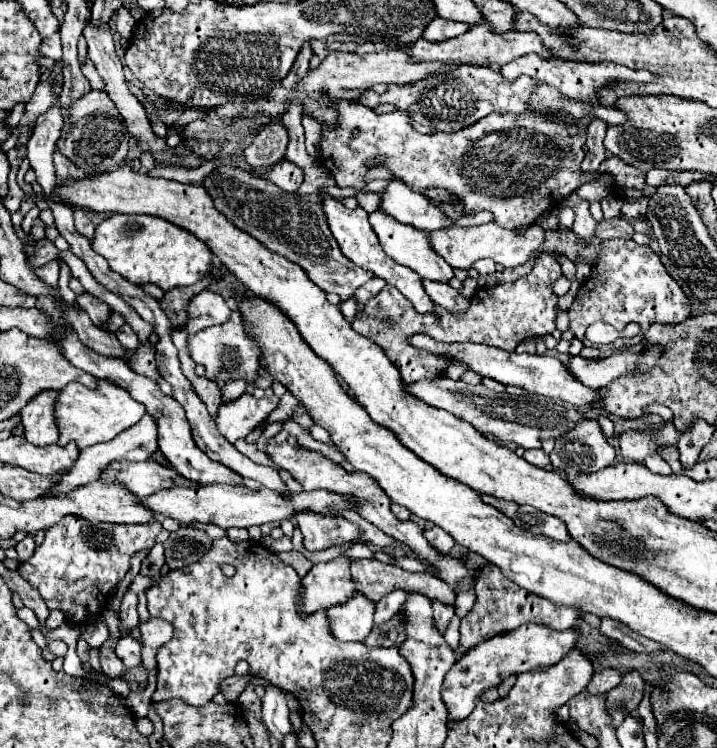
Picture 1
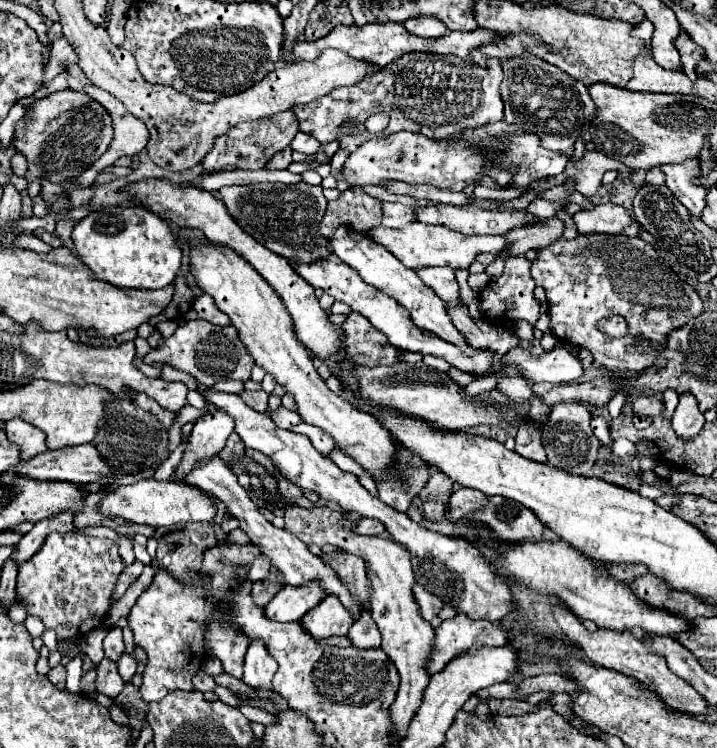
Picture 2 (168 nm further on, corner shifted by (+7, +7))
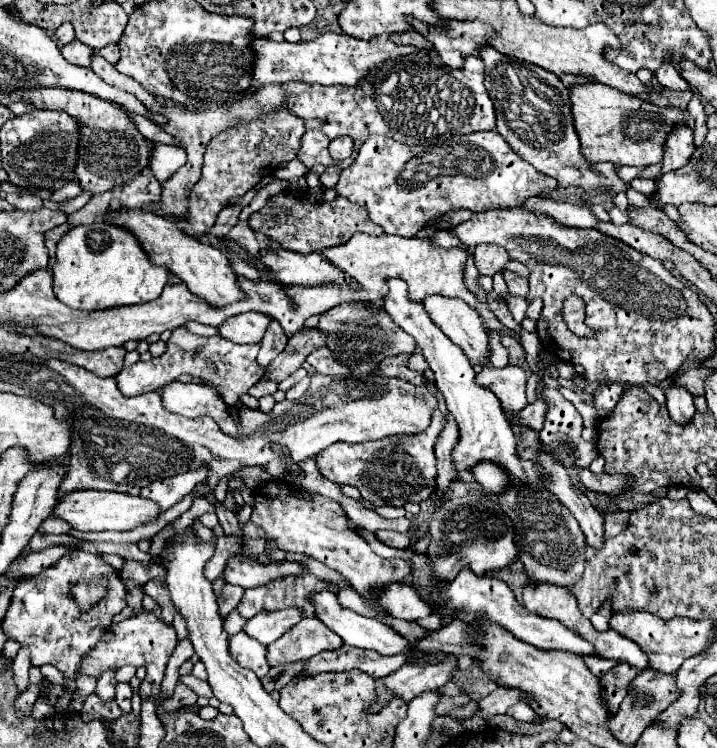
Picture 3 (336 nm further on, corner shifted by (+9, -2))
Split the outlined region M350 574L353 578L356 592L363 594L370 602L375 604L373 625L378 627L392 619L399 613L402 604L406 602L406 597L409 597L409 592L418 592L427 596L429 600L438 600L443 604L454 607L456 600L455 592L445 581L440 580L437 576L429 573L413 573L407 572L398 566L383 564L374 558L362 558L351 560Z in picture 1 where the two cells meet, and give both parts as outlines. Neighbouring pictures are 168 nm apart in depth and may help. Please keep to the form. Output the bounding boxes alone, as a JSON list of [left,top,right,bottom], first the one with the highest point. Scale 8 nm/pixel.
[[350,558,456,607],[373,589,409,627]]

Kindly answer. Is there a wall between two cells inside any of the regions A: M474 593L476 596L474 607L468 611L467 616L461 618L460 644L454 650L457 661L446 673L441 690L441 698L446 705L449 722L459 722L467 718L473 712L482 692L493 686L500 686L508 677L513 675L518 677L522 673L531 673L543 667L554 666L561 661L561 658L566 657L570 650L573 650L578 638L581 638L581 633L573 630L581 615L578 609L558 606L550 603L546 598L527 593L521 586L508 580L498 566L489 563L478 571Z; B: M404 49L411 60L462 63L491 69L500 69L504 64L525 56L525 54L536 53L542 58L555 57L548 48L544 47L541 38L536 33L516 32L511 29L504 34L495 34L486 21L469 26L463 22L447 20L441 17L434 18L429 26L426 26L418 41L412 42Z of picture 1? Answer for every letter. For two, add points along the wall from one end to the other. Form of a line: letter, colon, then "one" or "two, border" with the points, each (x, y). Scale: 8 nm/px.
A: two, border (572, 629), (557, 630), (540, 622), (526, 623), (470, 647), (457, 659)
B: two, border (469, 26), (464, 33), (442, 41), (430, 41), (420, 37)

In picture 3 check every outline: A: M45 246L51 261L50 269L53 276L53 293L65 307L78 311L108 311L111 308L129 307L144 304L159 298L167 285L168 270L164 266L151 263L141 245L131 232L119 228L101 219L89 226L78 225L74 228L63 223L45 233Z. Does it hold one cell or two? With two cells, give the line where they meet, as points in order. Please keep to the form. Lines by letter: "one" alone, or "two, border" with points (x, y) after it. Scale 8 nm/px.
A: two, border (70, 227), (56, 244), (55, 256), (51, 262)

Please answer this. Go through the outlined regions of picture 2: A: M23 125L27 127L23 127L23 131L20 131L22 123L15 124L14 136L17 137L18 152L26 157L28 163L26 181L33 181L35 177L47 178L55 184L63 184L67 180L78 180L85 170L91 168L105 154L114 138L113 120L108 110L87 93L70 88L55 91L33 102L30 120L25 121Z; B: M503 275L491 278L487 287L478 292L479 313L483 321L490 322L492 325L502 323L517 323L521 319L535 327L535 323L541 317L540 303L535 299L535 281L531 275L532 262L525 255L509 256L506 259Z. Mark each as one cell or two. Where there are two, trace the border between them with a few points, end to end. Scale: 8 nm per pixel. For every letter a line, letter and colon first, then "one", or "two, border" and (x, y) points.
A: one
B: one

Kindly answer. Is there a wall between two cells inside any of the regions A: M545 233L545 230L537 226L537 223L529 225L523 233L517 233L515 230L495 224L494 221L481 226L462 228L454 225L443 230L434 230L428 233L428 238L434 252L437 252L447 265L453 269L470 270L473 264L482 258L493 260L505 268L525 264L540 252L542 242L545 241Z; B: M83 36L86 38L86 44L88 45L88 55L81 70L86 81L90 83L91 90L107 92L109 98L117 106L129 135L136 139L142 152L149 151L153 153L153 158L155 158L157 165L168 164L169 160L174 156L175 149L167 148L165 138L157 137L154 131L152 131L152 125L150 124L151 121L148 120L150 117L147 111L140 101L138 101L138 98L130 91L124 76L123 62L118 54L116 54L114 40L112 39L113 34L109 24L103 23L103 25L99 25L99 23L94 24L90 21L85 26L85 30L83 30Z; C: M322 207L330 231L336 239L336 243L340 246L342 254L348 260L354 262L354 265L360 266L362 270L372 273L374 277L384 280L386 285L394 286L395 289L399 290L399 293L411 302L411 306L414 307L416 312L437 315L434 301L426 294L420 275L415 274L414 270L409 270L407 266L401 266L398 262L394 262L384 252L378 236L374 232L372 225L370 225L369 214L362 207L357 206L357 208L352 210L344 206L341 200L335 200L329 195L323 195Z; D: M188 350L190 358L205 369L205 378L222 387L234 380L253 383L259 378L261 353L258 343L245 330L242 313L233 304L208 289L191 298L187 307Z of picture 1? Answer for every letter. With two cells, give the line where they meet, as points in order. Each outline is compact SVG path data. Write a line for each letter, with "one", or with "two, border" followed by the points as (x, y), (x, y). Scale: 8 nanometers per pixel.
A: one
B: two, border (87, 57), (95, 66), (95, 70), (102, 79), (106, 91)
C: one
D: two, border (232, 306), (230, 315), (225, 322), (209, 325), (189, 335)

